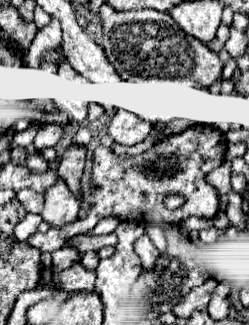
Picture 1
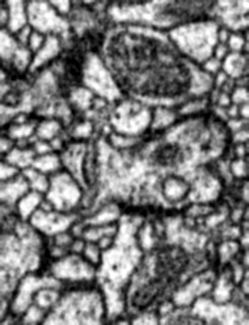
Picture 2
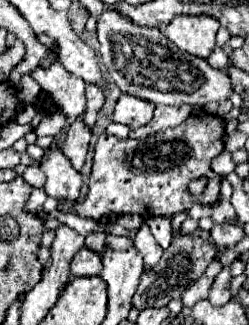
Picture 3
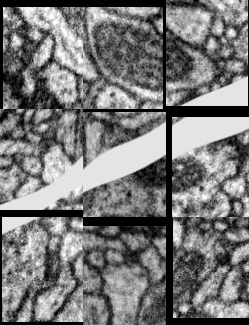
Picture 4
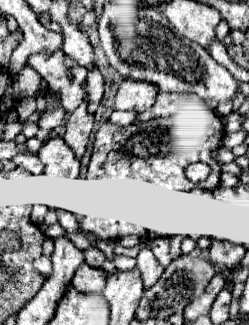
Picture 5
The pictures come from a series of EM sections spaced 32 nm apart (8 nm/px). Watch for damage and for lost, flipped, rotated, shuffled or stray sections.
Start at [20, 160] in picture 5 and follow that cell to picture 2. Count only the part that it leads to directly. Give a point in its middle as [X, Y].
[38, 183]

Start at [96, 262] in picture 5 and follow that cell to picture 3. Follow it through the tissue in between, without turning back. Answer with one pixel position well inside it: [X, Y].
[95, 241]

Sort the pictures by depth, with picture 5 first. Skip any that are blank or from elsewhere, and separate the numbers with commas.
5, 3, 4, 1, 2

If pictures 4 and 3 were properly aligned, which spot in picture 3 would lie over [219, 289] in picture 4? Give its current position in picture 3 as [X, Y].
[209, 291]

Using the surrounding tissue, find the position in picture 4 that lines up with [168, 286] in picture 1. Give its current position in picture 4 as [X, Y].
[182, 277]

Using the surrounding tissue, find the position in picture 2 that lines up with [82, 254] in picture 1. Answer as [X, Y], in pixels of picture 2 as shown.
[84, 242]

